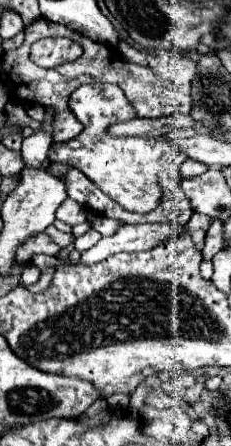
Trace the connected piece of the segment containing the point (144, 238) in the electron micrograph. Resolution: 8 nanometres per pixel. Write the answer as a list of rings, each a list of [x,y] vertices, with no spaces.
[[[139,223],[123,225],[117,233],[103,237],[97,245],[81,253],[81,265],[91,265],[103,261],[121,251],[149,251],[163,241],[171,239],[177,229],[169,223]]]

